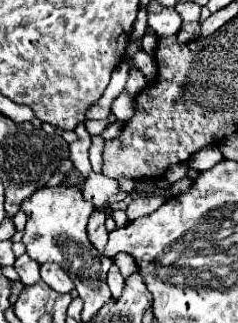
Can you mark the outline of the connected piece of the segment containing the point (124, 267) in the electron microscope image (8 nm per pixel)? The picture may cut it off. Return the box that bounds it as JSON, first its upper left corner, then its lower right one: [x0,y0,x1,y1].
[115,256,135,280]

